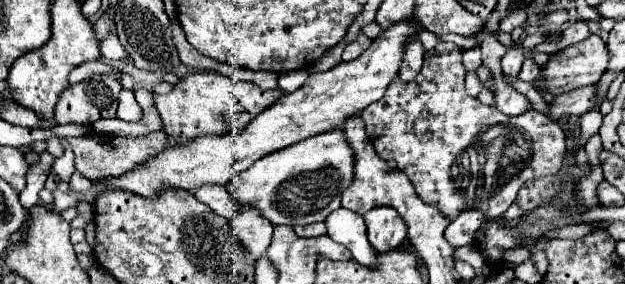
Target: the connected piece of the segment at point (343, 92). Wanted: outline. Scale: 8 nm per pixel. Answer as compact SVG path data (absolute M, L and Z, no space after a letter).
M416 18L400 20L386 30L382 30L380 36L376 36L370 44L370 48L360 54L352 62L340 62L332 70L324 74L310 76L296 92L284 94L280 102L274 102L244 134L224 134L220 138L194 138L188 144L172 150L164 150L150 162L134 168L128 174L116 176L116 178L106 178L100 180L92 186L88 192L60 192L56 190L56 204L54 212L66 210L70 206L76 206L76 202L86 200L94 204L96 192L100 186L106 188L122 188L122 190L132 190L134 194L140 196L156 196L160 190L166 186L172 188L182 188L182 190L194 190L202 184L220 184L226 186L236 174L248 170L256 160L262 156L268 156L276 150L282 150L286 146L292 146L300 140L306 140L310 136L316 136L320 132L332 130L336 126L342 126L344 120L352 118L352 114L358 114L364 110L364 106L380 100L388 88L388 84L398 76L398 70L402 66L402 56L406 50L406 44L418 38L422 30L422 24Z

